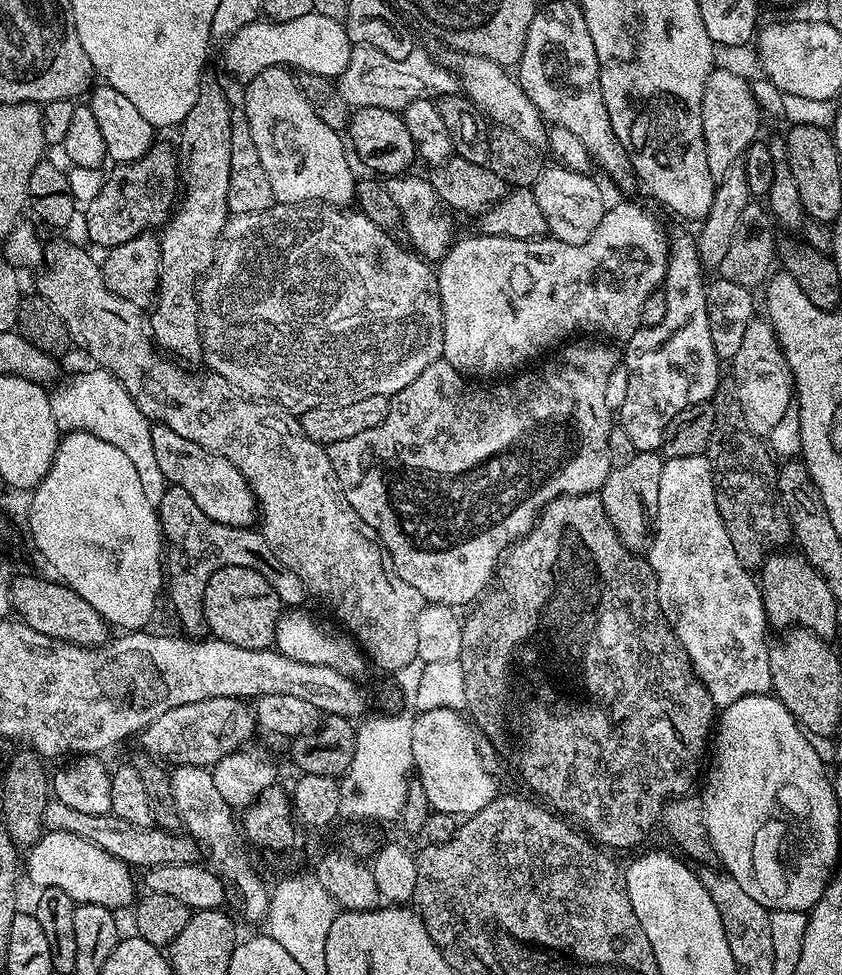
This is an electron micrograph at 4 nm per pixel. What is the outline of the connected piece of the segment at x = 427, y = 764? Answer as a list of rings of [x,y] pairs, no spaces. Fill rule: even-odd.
[[[450,708],[421,711],[413,719],[413,762],[415,775],[426,790],[429,805],[435,811],[467,818],[482,810],[497,796],[498,788],[488,773],[489,765],[480,756],[478,740],[468,729],[469,721]]]

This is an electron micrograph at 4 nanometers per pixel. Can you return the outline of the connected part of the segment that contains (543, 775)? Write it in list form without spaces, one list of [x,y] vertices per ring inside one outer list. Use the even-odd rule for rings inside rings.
[[[599,495],[559,496],[540,511],[534,527],[528,531],[527,536],[521,536],[504,553],[498,568],[498,584],[499,580],[504,587],[504,600],[508,605],[505,608],[480,608],[462,624],[462,650],[459,662],[465,674],[467,711],[472,711],[471,719],[474,722],[476,719],[481,730],[488,735],[485,736],[487,743],[491,744],[501,757],[508,756],[509,762],[520,771],[521,778],[534,791],[541,792],[546,799],[553,800],[572,812],[577,812],[584,819],[589,832],[587,835],[597,845],[608,850],[630,848],[638,843],[650,828],[661,823],[665,804],[673,798],[691,793],[688,791],[691,790],[696,775],[699,772],[701,775],[702,765],[706,760],[706,749],[714,732],[714,717],[718,712],[706,686],[696,677],[696,671],[693,670],[674,630],[668,625],[668,619],[664,617],[652,565],[643,555],[622,546]],[[516,567],[524,568],[524,572],[516,576]]]

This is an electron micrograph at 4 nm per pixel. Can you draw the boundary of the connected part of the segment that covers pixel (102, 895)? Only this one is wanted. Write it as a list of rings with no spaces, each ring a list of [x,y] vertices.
[[[45,831],[39,842],[27,849],[26,856],[28,856],[28,876],[37,884],[37,889],[57,888],[64,890],[76,904],[97,904],[113,910],[118,910],[120,906],[128,902],[130,904],[135,899],[136,893],[134,894],[134,882],[129,865],[78,834]]]

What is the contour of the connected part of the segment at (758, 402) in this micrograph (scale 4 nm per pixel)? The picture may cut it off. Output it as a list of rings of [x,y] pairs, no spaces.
[[[754,318],[747,324],[738,352],[730,360],[730,366],[733,380],[731,383],[742,406],[742,414],[746,414],[750,430],[755,436],[768,438],[774,426],[781,421],[786,408],[794,400],[792,371],[768,321]]]

